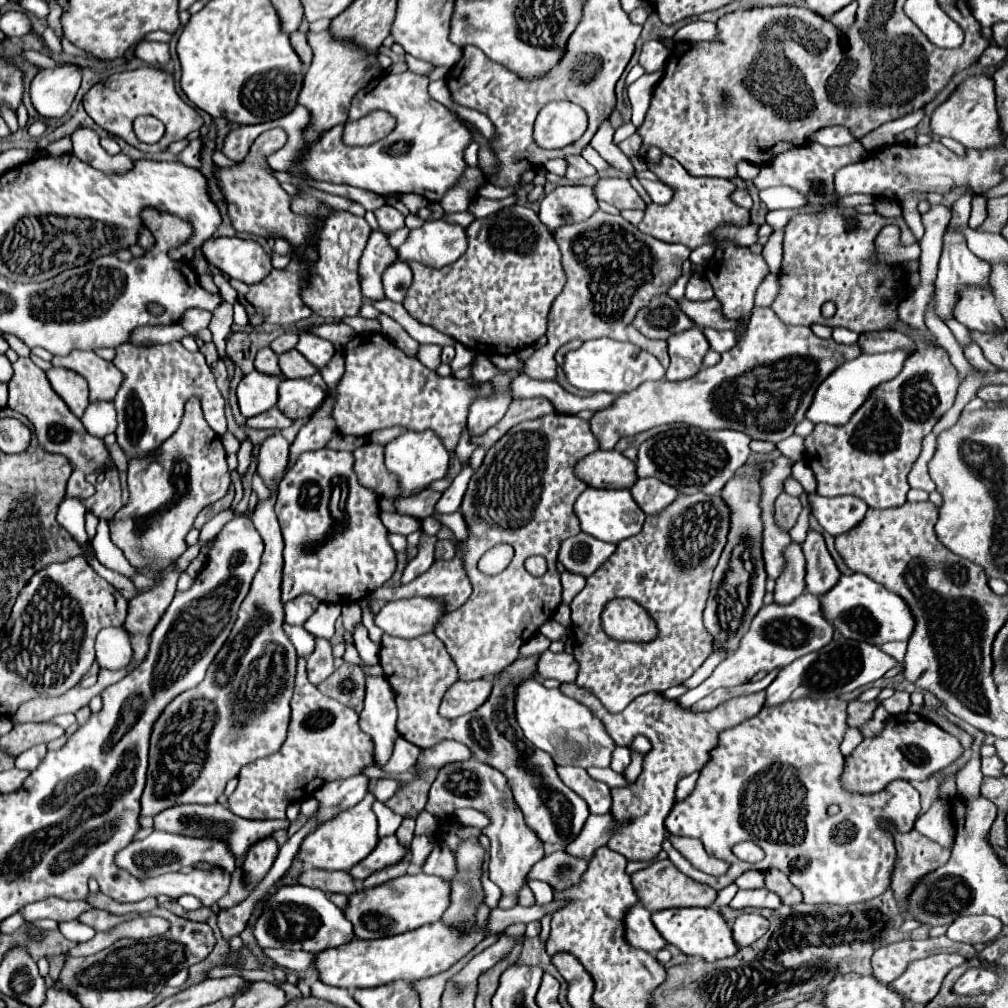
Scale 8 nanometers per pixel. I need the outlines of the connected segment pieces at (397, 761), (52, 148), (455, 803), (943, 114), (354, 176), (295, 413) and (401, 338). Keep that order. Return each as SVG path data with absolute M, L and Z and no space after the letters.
M400 736L395 742L393 753L382 770L390 775L401 775L402 780L411 782L417 778L414 773L421 749Z
M69 136L49 144L47 150L45 150L45 154L49 154L49 156L63 156L63 154L69 154L69 152L71 152L71 138Z
M465 760L465 762L453 762L445 764L441 772L437 772L437 778L429 790L429 802L425 810L429 810L437 820L451 818L457 808L475 808L485 812L491 818L491 826L483 830L485 836L491 840L491 860L489 860L489 878L501 888L501 900L499 908L513 908L519 900L519 890L525 884L527 874L531 872L533 864L539 862L543 854L543 844L533 836L531 828L525 828L525 820L509 792L507 778L479 762L479 760Z
M971 76L967 78L949 98L943 102L931 116L933 134L949 136L961 142L965 148L989 150L1003 144L1005 134L999 128L999 114L995 108L995 88L993 80L987 76Z
M409 70L403 74L387 72L377 80L377 86L373 90L357 92L349 108L349 120L359 120L373 110L385 108L389 114L393 114L397 122L395 130L389 136L381 138L371 146L345 146L343 126L333 126L329 132L323 132L319 140L309 146L303 136L305 128L309 126L309 110L299 104L293 112L289 112L289 116L283 116L281 120L255 126L239 126L237 130L229 132L223 140L221 152L233 162L241 162L261 132L279 126L287 132L289 140L285 148L281 148L281 152L269 156L269 166L273 170L293 172L297 168L309 178L333 184L349 184L371 190L381 196L413 192L425 196L429 202L439 202L445 196L445 192L457 184L463 170L467 168L463 160L463 150L471 142L471 132L465 126L461 126L443 104L429 96L427 84L427 76Z
M319 372L309 378L283 380L279 388L277 406L281 406L281 412L285 412L285 416L289 416L291 420L309 418L327 396L323 388L327 390Z
M379 314L379 316L377 316L377 322L381 324L381 334L383 334L393 346L397 346L399 350L403 350L409 358L415 358L415 356L417 356L419 342L413 340L393 318L389 318L387 314Z

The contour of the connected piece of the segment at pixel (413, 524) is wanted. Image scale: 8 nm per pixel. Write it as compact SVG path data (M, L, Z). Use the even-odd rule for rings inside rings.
M379 512L379 516L381 516L381 520L383 520L383 524L389 532L409 536L411 532L421 528L421 520L413 518L413 516L403 516L403 514L397 514L397 512Z

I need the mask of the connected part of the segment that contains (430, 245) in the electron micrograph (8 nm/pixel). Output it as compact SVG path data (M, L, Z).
M431 220L421 228L411 230L409 238L397 252L401 262L419 262L431 268L443 268L463 256L465 250L465 228L443 220Z

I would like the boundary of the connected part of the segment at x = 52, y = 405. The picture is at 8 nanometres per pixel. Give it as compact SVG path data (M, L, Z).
M19 358L13 364L13 370L15 370L15 376L9 382L7 408L17 410L29 418L29 422L33 424L34 433L39 438L39 446L43 446L47 452L63 454L75 466L75 470L67 482L67 496L75 496L79 500L92 496L95 493L95 486L88 483L85 476L89 472L95 472L97 468L101 468L101 470L107 468L107 462L111 460L109 448L105 446L105 442L101 438L91 436L83 428L81 420L77 416L73 416L73 412L67 408L67 404L55 394L45 372L39 366L35 366L31 362L31 358Z

